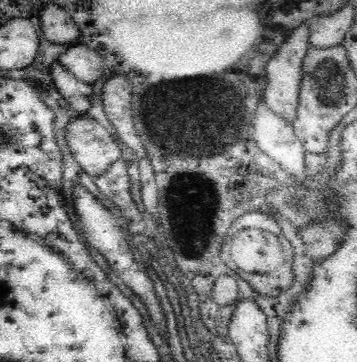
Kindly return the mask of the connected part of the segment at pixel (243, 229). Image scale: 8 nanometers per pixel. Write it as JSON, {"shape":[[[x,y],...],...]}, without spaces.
{"shape":[[[245,211],[226,233],[221,248],[222,262],[232,269],[236,277],[242,277],[252,289],[276,297],[287,291],[293,283],[293,246],[276,219],[260,211]]]}

